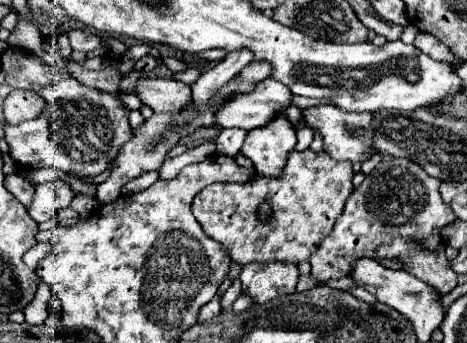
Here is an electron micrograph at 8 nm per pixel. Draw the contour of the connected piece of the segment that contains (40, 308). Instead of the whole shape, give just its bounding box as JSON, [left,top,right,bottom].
[23,279,53,325]

